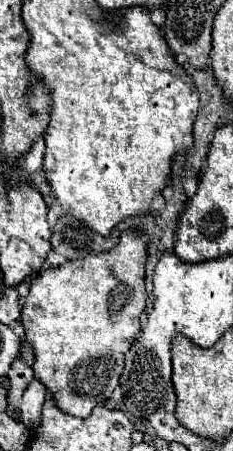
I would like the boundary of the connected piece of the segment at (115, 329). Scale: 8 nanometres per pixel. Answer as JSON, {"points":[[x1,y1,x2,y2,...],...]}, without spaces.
{"points":[[128,230,120,236,120,242,112,252,88,254,86,258,66,262,60,268,44,270,32,280,30,294,22,304,20,322,24,326,24,338,34,350,34,376,46,386,58,410,88,418,94,406,106,402,106,394,114,392,118,386,118,378,124,370,124,354,140,334,138,316,146,308,146,244,148,238,144,234]]}

